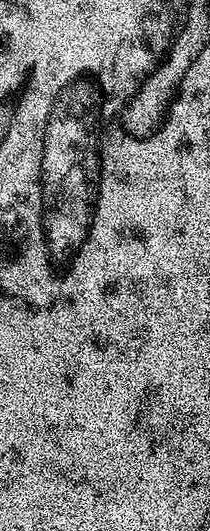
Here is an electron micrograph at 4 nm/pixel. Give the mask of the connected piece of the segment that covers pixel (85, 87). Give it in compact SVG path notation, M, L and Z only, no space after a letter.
M73 73L57 93L53 93L53 101L49 101L49 113L45 113L45 125L41 125L41 161L37 161L37 221L41 221L41 245L45 245L45 277L53 277L53 281L65 281L65 277L73 277L73 265L77 265L77 257L85 253L85 245L89 245L89 237L93 237L93 229L97 229L97 213L101 213L101 185L105 185L105 137L109 137L109 121L105 121L105 105L109 105L109 93L105 93L105 85L101 85L101 77L97 73Z

